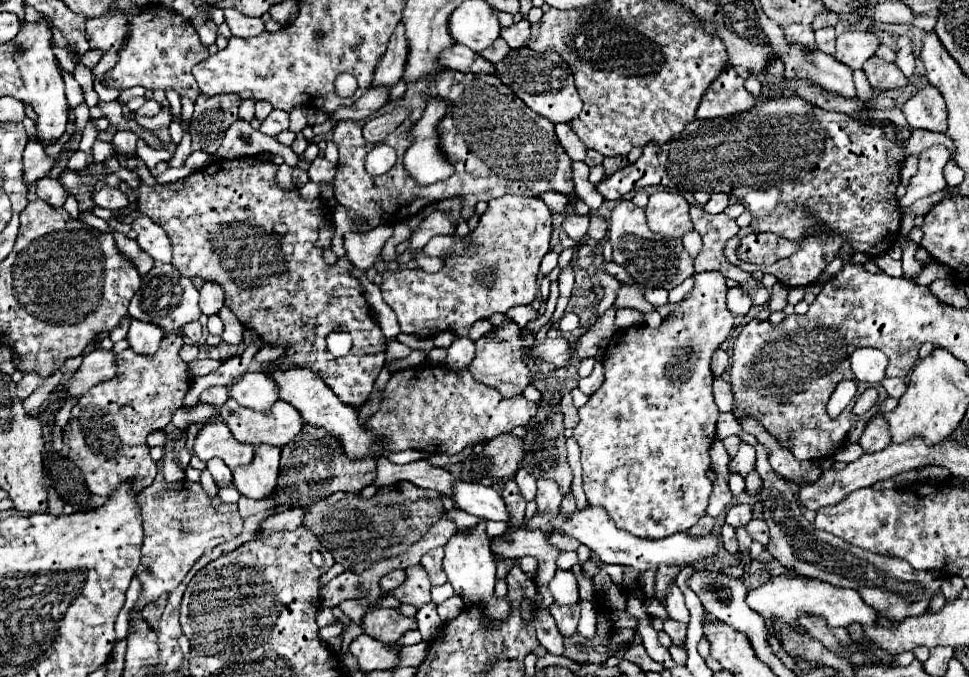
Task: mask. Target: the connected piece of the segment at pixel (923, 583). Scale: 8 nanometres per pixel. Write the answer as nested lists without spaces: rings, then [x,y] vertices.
[[[740,424],[735,432],[737,434],[729,434],[729,436],[737,435],[742,441],[747,442],[757,450],[757,468],[755,470],[763,478],[763,490],[761,490],[763,520],[767,522],[767,526],[771,530],[771,542],[769,542],[767,550],[773,554],[775,560],[779,560],[785,568],[795,570],[799,574],[821,578],[823,582],[829,582],[833,586],[857,590],[869,606],[873,606],[881,616],[885,616],[893,622],[901,622],[909,616],[921,616],[929,610],[929,600],[941,590],[939,572],[915,570],[899,558],[867,552],[863,548],[847,544],[845,540],[841,540],[833,534],[817,530],[801,514],[801,508],[797,504],[791,482],[781,478],[769,466],[767,452],[755,436],[744,432]]]

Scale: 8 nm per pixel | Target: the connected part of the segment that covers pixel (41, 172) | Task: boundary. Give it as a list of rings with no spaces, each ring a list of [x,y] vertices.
[[[31,138],[27,142],[27,146],[25,146],[25,152],[23,152],[25,184],[31,184],[31,182],[35,182],[39,178],[45,178],[53,164],[55,164],[55,160],[45,154],[43,146],[35,138]]]

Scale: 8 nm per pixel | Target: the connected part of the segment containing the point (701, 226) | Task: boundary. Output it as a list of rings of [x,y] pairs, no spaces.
[[[697,204],[691,206],[691,222],[703,238],[703,250],[695,260],[695,272],[717,270],[725,278],[731,278],[731,280],[739,282],[743,288],[755,288],[757,286],[755,278],[749,272],[741,270],[739,266],[731,264],[723,256],[727,240],[731,240],[739,232],[737,222],[731,220],[723,212],[721,214],[709,214]]]

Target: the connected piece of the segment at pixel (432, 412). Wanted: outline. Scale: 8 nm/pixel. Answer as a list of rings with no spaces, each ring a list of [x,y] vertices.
[[[421,364],[407,370],[397,370],[385,384],[377,412],[367,418],[369,430],[387,440],[391,452],[407,448],[427,454],[459,454],[461,450],[487,442],[515,426],[525,426],[537,416],[539,406],[525,396],[501,398],[495,388],[489,388],[475,378],[467,368],[449,368],[443,364]]]

